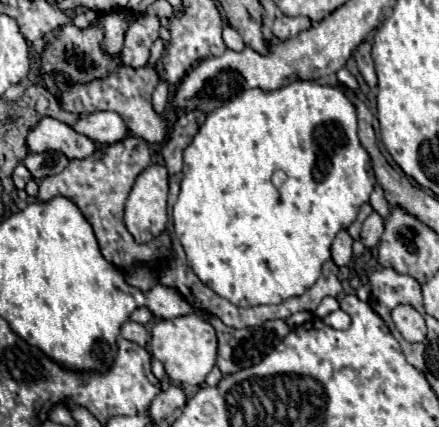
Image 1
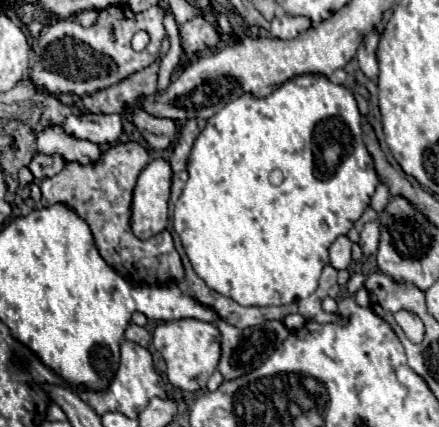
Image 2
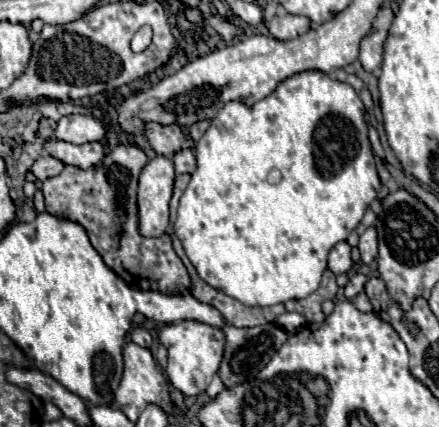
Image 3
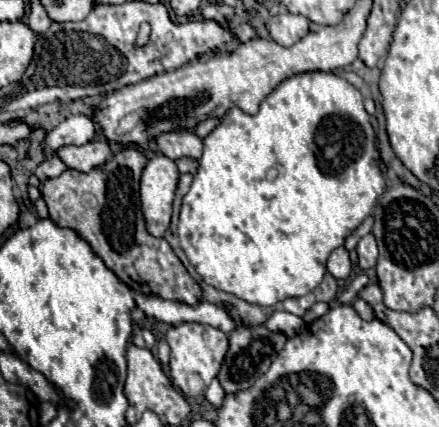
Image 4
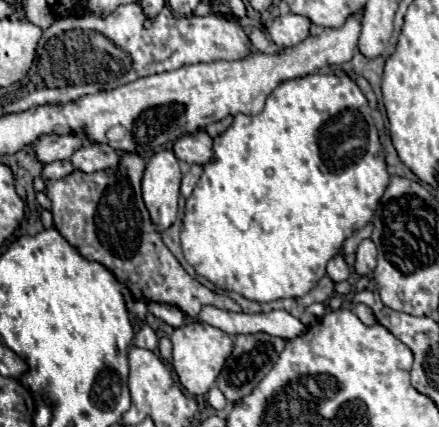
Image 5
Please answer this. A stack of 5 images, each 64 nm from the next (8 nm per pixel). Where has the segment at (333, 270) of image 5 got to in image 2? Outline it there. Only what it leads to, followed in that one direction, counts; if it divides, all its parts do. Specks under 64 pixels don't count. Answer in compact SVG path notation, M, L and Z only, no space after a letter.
M340 236L332 248L330 248L330 264L336 268L336 270L346 270L352 262L350 258L350 248L352 248L352 242L346 238L346 236Z

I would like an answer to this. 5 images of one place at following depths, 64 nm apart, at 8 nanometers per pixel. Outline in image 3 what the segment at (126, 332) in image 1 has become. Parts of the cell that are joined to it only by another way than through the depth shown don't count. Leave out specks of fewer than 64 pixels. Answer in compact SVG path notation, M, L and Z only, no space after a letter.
M132 328L132 330L130 330L130 338L132 338L134 344L144 346L144 348L150 348L150 344L152 344L152 336L150 336L150 332L144 330L144 328Z

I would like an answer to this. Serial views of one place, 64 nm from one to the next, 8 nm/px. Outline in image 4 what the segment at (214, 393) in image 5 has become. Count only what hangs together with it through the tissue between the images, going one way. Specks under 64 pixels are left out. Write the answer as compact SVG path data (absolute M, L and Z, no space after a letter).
M212 380L212 384L208 386L208 390L206 390L206 400L212 404L212 406L216 406L216 408L220 408L222 406L222 402L224 402L224 390L220 388L220 384L218 384L218 380Z

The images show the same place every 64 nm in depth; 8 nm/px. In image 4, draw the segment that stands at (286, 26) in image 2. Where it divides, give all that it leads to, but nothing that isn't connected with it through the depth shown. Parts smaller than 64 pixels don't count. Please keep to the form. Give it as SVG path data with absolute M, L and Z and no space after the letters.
M278 14L278 16L274 16L270 20L268 32L270 32L270 38L276 44L292 46L292 44L296 44L300 38L304 38L308 34L308 26L310 26L310 20L306 16Z

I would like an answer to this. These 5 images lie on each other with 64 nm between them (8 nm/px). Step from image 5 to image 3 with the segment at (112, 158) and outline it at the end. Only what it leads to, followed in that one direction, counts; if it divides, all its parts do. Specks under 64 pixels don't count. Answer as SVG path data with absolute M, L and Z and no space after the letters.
M48 140L46 148L60 162L64 162L68 166L82 168L82 170L88 170L88 168L100 164L104 158L104 144L102 142L88 142L82 146L76 146L76 144L68 144L68 142Z

